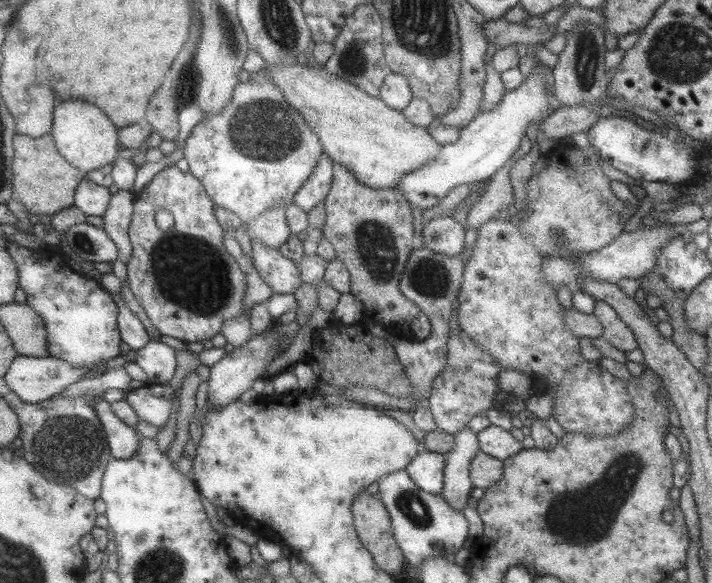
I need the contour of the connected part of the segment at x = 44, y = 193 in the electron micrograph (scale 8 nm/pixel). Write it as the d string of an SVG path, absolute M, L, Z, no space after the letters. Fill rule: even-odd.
M50 133L37 138L13 134L12 145L12 196L25 206L28 213L51 216L73 205L76 187L85 176L57 152Z

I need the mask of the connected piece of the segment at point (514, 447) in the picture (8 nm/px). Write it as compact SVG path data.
M489 425L480 430L477 435L477 447L485 454L503 461L517 454L524 446L499 426Z

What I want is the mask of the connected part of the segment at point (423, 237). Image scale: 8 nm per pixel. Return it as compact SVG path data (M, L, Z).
M441 215L423 223L416 242L429 250L457 256L463 252L464 228L452 216Z

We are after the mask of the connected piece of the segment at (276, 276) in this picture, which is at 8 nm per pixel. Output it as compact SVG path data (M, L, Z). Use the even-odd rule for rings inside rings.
M250 238L251 262L271 292L291 294L302 284L298 265L285 258L278 249L269 248Z

